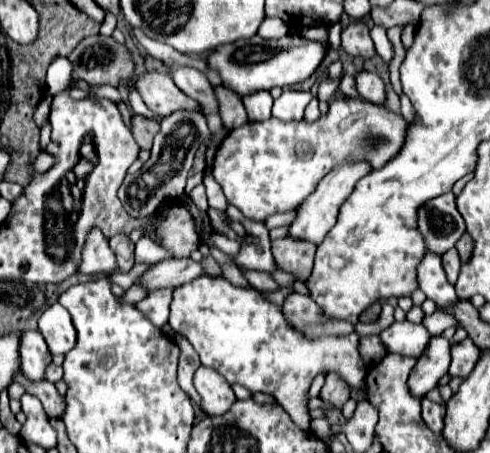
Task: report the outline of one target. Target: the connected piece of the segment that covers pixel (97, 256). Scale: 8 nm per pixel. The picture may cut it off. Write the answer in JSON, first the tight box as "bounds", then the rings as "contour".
{"bounds":[80,230,118,274],"contour":[[[92,230],[90,236],[86,238],[86,248],[82,252],[82,264],[80,264],[82,274],[118,274],[118,262],[114,252],[108,248],[108,240],[102,238],[98,230]]]}

